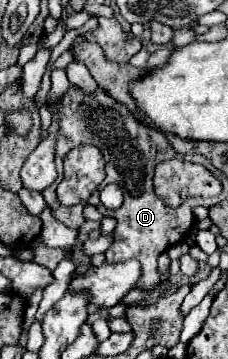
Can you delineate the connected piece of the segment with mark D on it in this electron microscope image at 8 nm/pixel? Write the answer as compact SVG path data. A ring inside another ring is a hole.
M70 86L58 102L54 102L54 104L48 102L48 110L50 110L50 114L58 116L58 134L56 134L58 177L54 184L50 184L42 192L44 200L50 204L54 216L62 224L69 228L79 229L84 223L81 221L81 218L84 220L84 204L66 208L66 206L58 204L58 200L56 200L56 188L64 178L64 156L70 148L78 146L82 142L88 142L88 144L94 144L96 148L100 148L106 154L104 156L106 158L106 178L102 182L102 188L108 182L118 182L118 184L122 184L122 190L124 190L124 204L118 210L110 210L100 202L98 196L100 196L102 188L98 188L94 192L94 196L90 196L90 202L88 202L88 204L94 204L104 216L112 216L118 222L116 234L114 234L114 244L106 252L106 258L110 262L124 262L124 260L136 258L142 264L142 280L138 282L138 286L140 288L156 288L158 286L158 256L166 248L182 242L188 236L188 230L194 224L192 208L196 206L196 202L194 202L194 198L186 198L184 204L180 204L178 208L170 208L154 194L152 176L154 176L154 168L156 168L158 160L170 160L174 156L176 158L182 158L182 156L178 152L174 152L174 148L170 148L170 144L162 136L162 132L142 126L132 116L132 112L124 104L114 100L104 88L98 88L96 92L84 92L78 86Z

